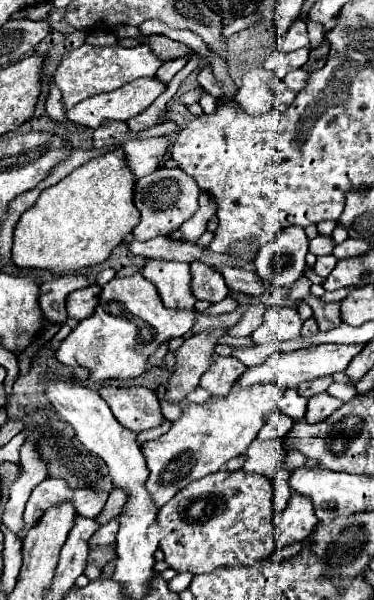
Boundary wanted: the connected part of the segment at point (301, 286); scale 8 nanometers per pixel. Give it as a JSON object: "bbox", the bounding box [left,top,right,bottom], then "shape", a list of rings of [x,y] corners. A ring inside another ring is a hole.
{"bbox":[287,275,311,301],"shape":[[[301,275],[291,287],[289,287],[289,293],[287,293],[287,299],[289,301],[299,301],[299,299],[305,299],[309,295],[309,287],[311,287],[311,281]]]}

